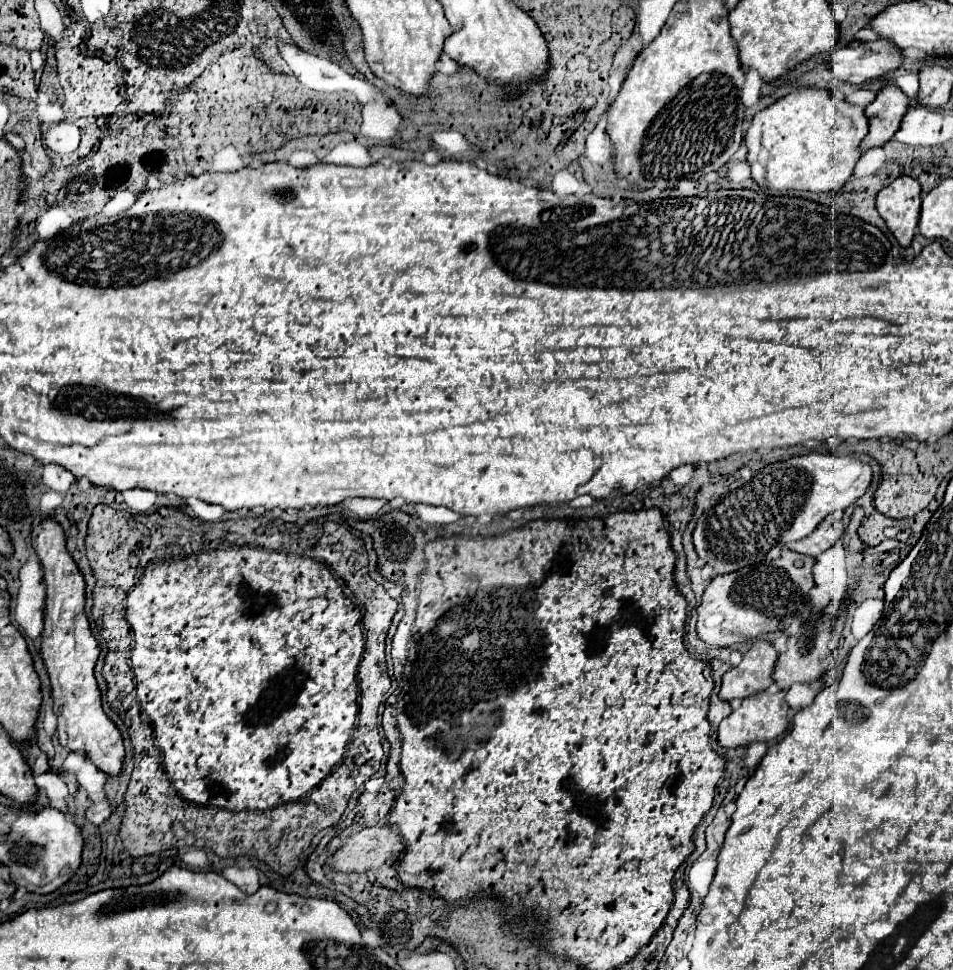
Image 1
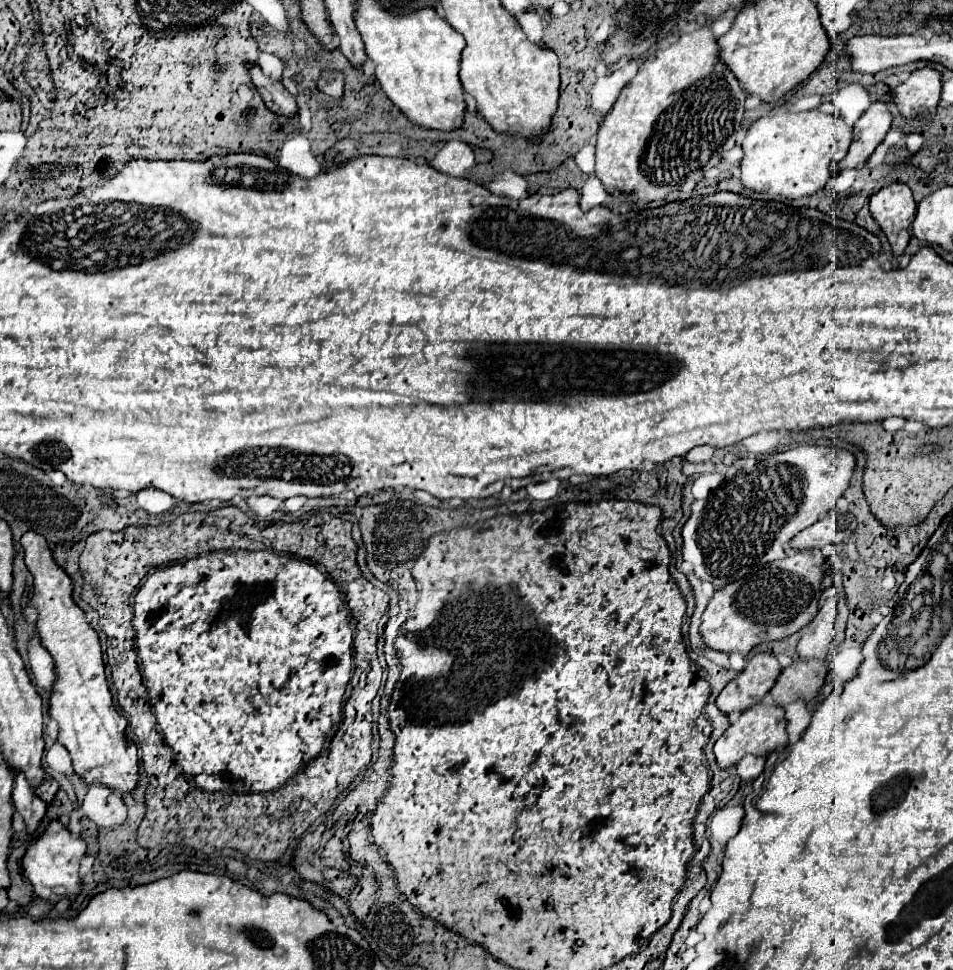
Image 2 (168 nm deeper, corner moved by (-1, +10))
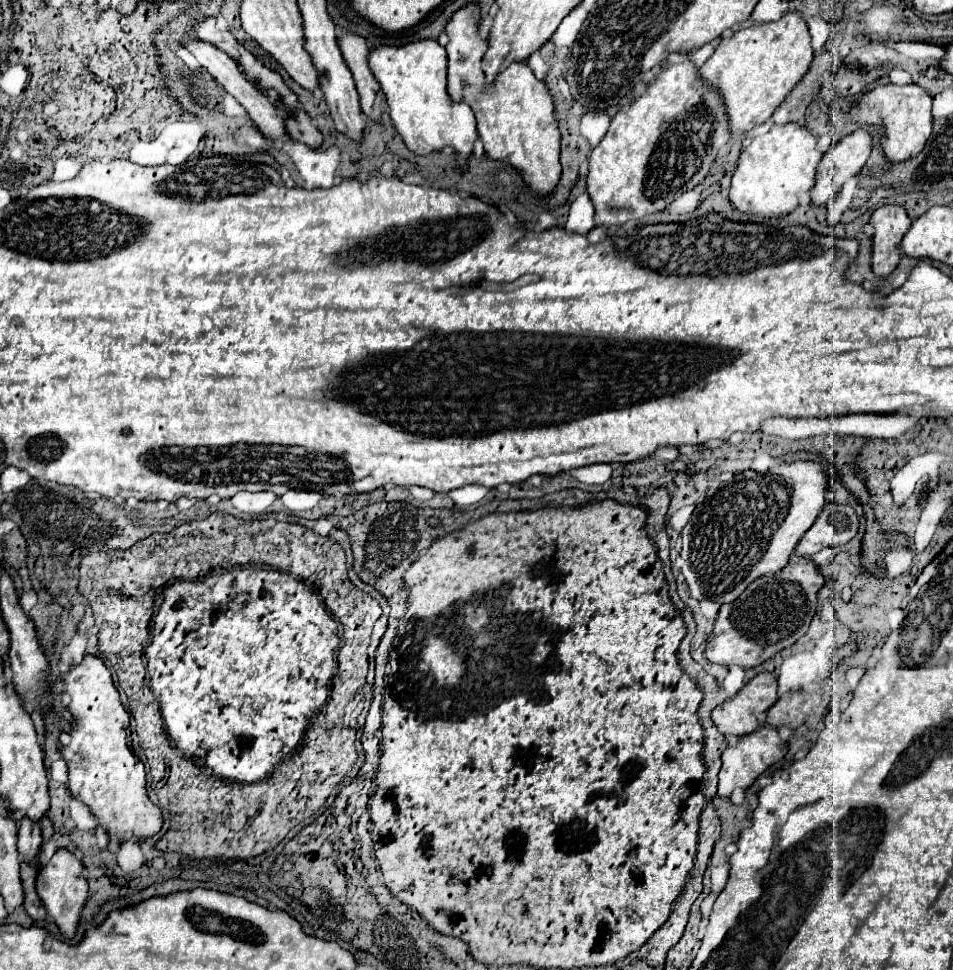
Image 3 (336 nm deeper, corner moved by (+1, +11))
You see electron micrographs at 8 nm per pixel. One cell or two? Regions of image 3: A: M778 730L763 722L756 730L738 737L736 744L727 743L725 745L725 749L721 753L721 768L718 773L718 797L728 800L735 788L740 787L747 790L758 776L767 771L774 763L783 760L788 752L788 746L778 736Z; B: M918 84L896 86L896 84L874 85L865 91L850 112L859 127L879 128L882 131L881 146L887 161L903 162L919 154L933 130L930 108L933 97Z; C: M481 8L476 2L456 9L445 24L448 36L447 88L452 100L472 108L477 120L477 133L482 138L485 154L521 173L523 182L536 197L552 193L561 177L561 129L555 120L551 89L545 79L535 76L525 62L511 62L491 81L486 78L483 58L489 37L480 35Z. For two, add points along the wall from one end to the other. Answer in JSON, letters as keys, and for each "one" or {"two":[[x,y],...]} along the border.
{"A":"one","B":"one","C":"one"}

